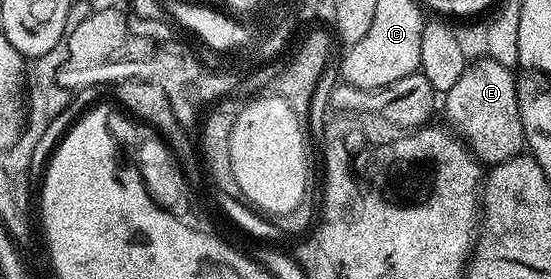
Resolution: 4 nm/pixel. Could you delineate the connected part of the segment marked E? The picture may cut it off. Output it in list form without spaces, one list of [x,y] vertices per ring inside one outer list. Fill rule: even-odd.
[[[487,58],[471,61],[462,78],[458,78],[443,97],[442,108],[448,111],[449,118],[460,127],[459,133],[485,165],[513,160],[525,151],[524,126],[513,69]]]

